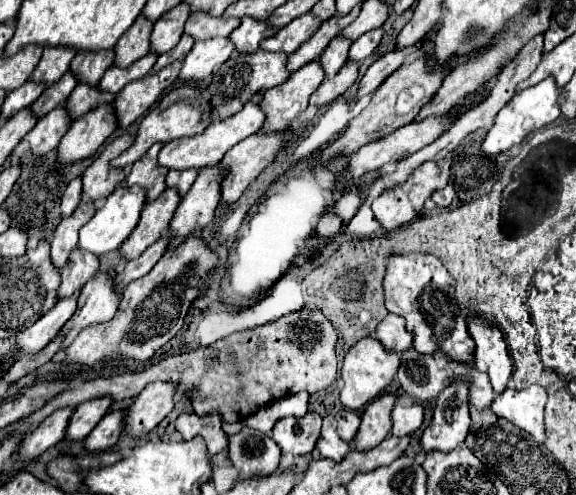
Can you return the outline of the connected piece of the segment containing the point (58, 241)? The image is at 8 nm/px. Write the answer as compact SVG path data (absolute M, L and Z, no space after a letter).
M82 200L78 204L76 212L72 216L64 218L58 224L58 228L52 236L52 242L50 242L50 246L52 246L52 264L56 268L62 268L66 264L68 254L72 252L72 248L76 248L76 234L78 234L80 226L84 226L84 222L88 222L88 218L92 218L94 210L96 208L94 208L92 202Z

